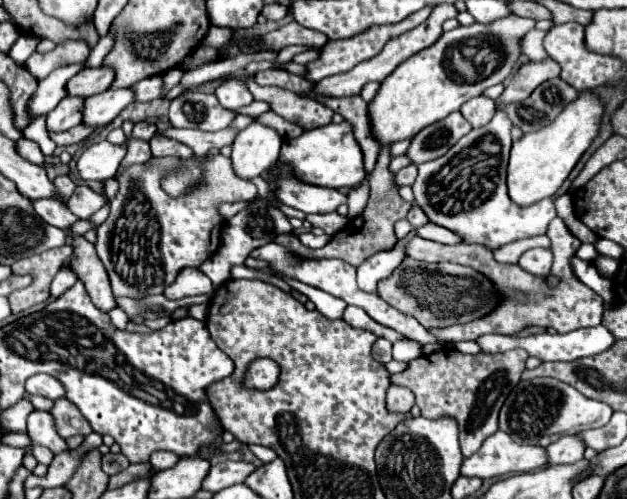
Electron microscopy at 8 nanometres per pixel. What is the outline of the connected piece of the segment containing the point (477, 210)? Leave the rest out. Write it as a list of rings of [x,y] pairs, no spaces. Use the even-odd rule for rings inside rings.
[[[552,58],[546,62],[524,64],[512,76],[502,96],[496,100],[496,114],[486,126],[468,132],[444,156],[418,166],[418,178],[412,184],[414,202],[424,210],[424,214],[428,216],[432,224],[452,230],[454,234],[460,236],[464,244],[482,244],[492,252],[504,244],[546,234],[550,220],[556,216],[554,200],[546,198],[530,208],[520,208],[520,206],[514,206],[514,202],[510,202],[510,196],[506,194],[506,166],[508,166],[508,154],[512,146],[512,138],[510,138],[512,122],[508,114],[504,112],[504,106],[526,100],[536,86],[556,76],[558,76],[558,64]],[[484,136],[492,136],[494,142],[500,144],[498,164],[480,164],[480,158],[476,158],[480,156],[476,146]]]

